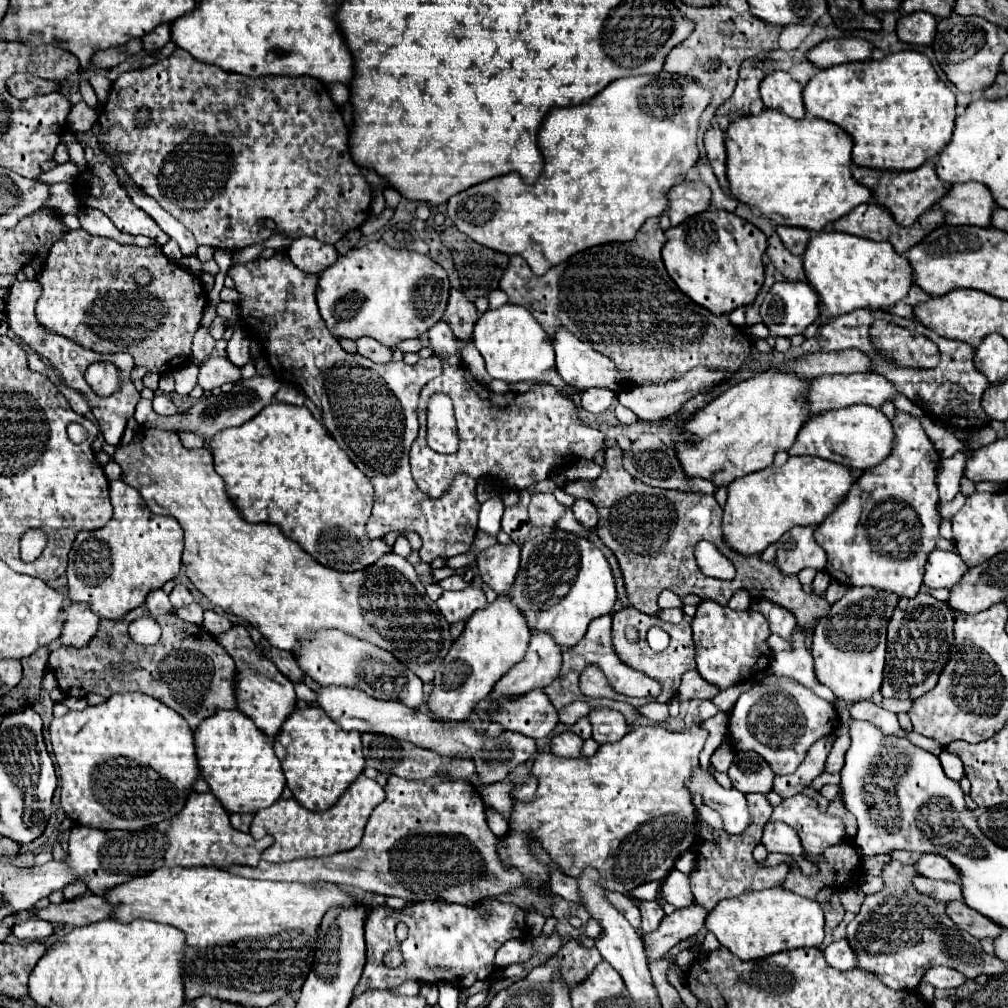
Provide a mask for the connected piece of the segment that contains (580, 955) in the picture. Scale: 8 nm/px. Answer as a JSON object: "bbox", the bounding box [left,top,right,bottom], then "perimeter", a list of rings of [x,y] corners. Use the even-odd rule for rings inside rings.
{"bbox":[558,940,602,990],"perimeter":[[[576,940],[566,942],[558,954],[558,966],[562,966],[562,978],[566,978],[568,990],[578,982],[584,982],[600,960],[602,956],[596,948],[586,950]]]}

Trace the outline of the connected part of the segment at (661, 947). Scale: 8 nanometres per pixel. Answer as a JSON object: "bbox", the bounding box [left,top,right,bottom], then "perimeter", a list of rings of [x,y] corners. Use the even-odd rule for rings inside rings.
{"bbox":[644,902,708,958],"perimeter":[[[694,902],[688,908],[682,908],[670,916],[664,916],[664,920],[660,922],[656,932],[644,934],[644,942],[648,946],[648,950],[646,950],[648,958],[662,958],[678,942],[696,936],[700,932],[700,928],[704,926],[706,914],[708,914],[708,910]]]}

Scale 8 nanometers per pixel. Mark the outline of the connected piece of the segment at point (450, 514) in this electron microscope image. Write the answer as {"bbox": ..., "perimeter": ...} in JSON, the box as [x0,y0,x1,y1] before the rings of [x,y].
{"bbox":[228,252,480,562],"perimeter":[[[276,252],[276,256],[264,260],[252,260],[248,264],[238,264],[228,270],[228,276],[234,280],[234,288],[240,294],[240,322],[244,324],[246,332],[252,332],[258,338],[264,338],[266,348],[276,348],[274,356],[268,356],[268,360],[282,370],[306,370],[304,376],[312,378],[314,388],[318,388],[320,394],[320,410],[322,410],[322,422],[330,436],[336,440],[336,444],[348,454],[348,458],[372,480],[376,490],[376,502],[372,508],[372,516],[366,524],[368,536],[384,538],[392,530],[412,530],[422,538],[420,558],[424,562],[434,562],[436,558],[452,558],[458,554],[466,554],[472,550],[476,532],[478,532],[478,512],[480,504],[476,500],[476,482],[468,474],[458,474],[454,478],[454,486],[442,494],[442,498],[430,498],[422,494],[412,480],[410,464],[408,464],[408,452],[412,442],[418,436],[418,396],[426,382],[436,378],[442,372],[442,362],[432,356],[428,360],[420,360],[414,366],[408,366],[406,362],[388,362],[388,364],[376,364],[360,354],[348,354],[342,350],[340,342],[330,336],[328,328],[324,326],[324,320],[320,318],[318,304],[316,304],[316,274],[308,274],[298,270],[286,252]]]}

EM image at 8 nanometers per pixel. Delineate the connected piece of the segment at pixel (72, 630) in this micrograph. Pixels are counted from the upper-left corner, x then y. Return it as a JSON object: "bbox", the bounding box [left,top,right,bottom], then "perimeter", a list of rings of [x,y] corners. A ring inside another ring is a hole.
{"bbox":[60,602,100,648],"perimeter":[[[82,602],[68,604],[64,612],[66,612],[66,620],[64,620],[64,628],[60,634],[62,646],[74,646],[74,648],[86,646],[98,630],[98,624],[100,624],[98,614],[94,614]]]}

